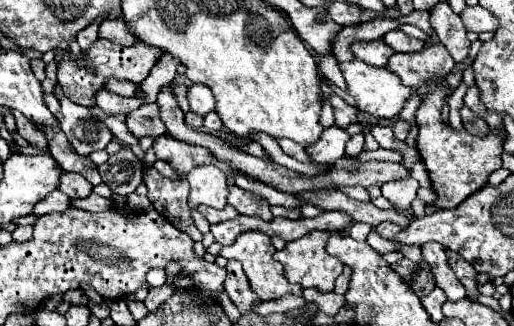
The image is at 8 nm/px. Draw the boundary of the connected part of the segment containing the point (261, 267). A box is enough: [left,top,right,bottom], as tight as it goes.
[219,231,302,301]

